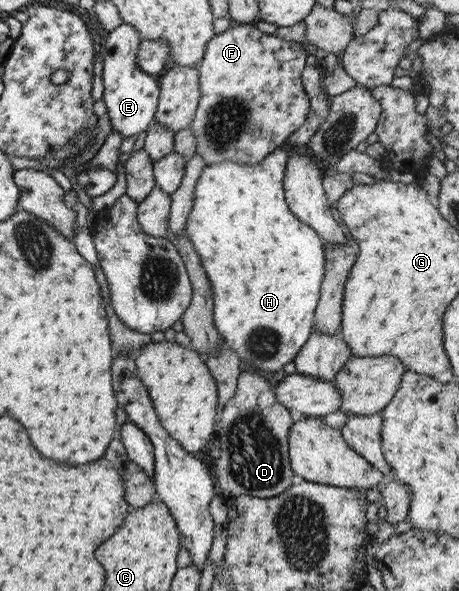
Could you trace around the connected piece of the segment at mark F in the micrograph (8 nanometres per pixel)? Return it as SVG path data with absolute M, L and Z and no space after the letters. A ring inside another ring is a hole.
M241 24L214 34L205 43L203 56L197 64L199 102L189 127L195 138L195 153L203 164L221 160L237 164L257 164L266 154L279 149L289 135L297 130L309 113L309 98L300 82L306 52L298 42L285 41L275 34L264 34L254 26Z

